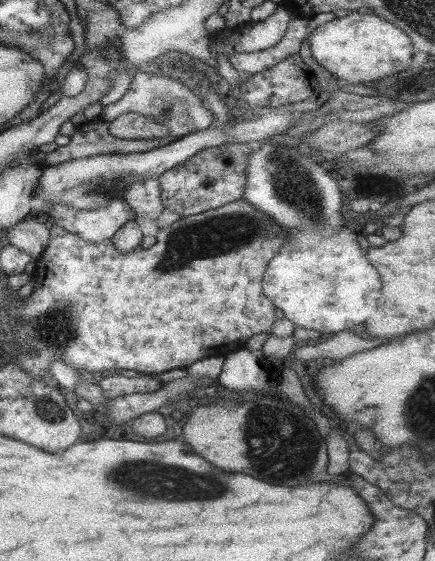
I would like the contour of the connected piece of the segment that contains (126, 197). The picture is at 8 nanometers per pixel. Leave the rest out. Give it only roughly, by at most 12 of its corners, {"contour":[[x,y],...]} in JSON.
{"contour":[[158,178],[129,184],[123,202],[136,217],[158,220]]}

